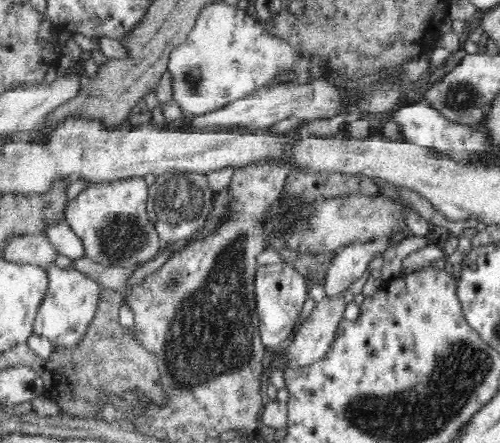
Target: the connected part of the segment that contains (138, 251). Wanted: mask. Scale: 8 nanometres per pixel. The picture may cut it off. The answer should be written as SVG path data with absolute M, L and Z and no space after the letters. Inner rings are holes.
M143 177L99 181L89 184L69 202L65 220L84 240L85 256L101 262L103 266L130 266L153 260L163 243L150 224L147 214L149 188Z

